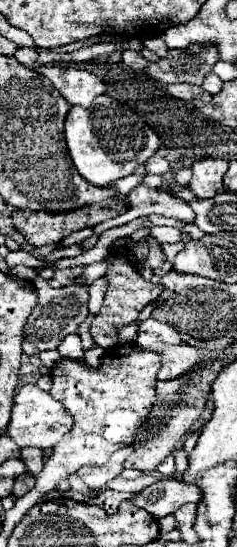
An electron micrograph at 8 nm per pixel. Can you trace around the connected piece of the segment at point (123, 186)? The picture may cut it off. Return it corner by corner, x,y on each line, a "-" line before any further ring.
132,174
132,176
126,176
126,178
122,178
122,180
118,180
118,182
114,182
112,186
122,194
122,196
128,196
128,192
130,190
134,190
140,182
142,182
142,178
144,176
138,176
138,174

